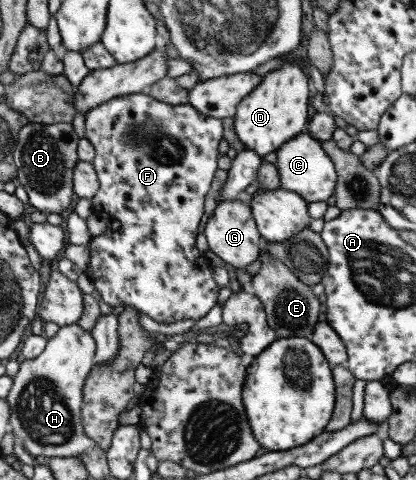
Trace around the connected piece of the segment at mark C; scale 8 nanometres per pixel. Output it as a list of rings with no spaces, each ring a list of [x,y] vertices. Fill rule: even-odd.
[[[299,133],[287,142],[282,143],[270,157],[279,176],[280,189],[294,192],[305,202],[326,201],[334,193],[336,172],[333,163],[320,147],[320,142],[308,134]]]

